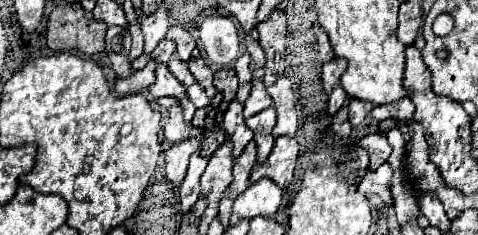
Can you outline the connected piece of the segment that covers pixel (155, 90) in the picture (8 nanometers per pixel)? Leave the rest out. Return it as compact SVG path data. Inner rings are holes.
M158 63L158 65L156 65L156 81L148 87L148 91L150 91L150 95L152 95L154 99L158 99L158 97L162 97L162 95L172 95L172 97L176 97L176 99L182 103L184 121L188 121L188 123L192 121L196 107L194 107L194 103L188 99L188 95L186 95L186 91L184 91L184 85L178 83L178 79L168 71L168 67L166 67L164 63Z

